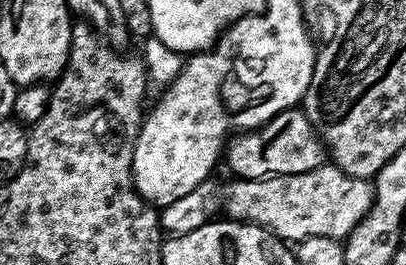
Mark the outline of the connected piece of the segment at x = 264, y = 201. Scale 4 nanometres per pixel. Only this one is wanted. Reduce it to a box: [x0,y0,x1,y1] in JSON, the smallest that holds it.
[222,164,373,244]

